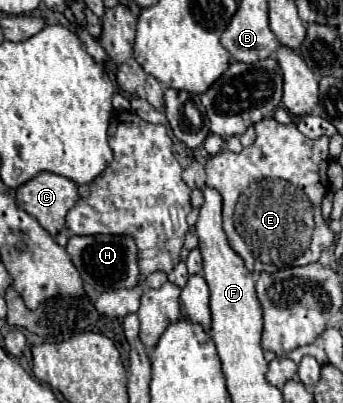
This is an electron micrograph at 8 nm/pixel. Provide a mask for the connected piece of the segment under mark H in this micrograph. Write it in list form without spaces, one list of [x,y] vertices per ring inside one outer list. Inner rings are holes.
[[[73,235],[65,249],[71,255],[73,265],[81,273],[81,279],[97,293],[133,289],[141,283],[139,249],[135,245],[135,239],[129,235]]]

